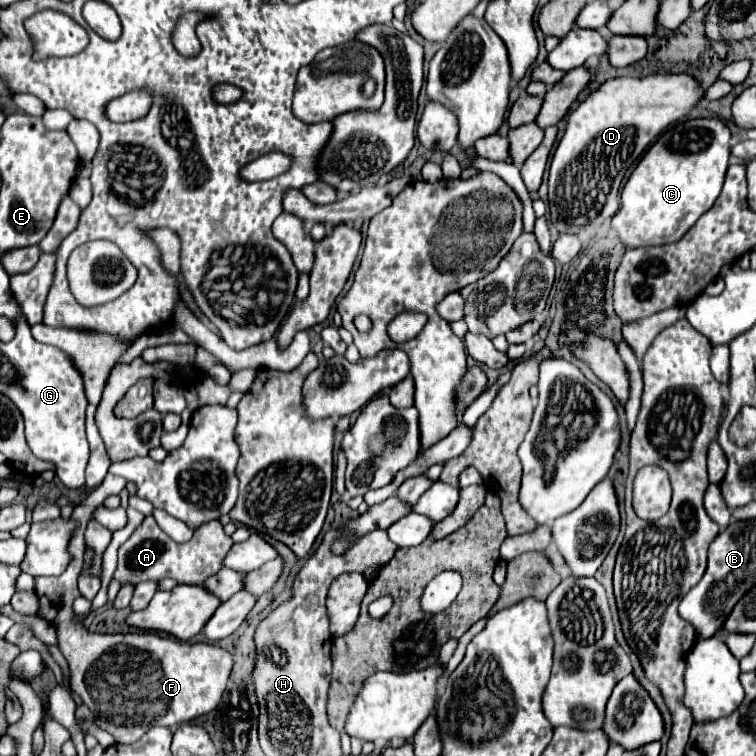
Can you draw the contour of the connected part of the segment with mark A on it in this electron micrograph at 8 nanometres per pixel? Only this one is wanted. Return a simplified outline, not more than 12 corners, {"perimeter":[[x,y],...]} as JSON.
{"perimeter":[[144,517],[118,549],[120,583],[202,583],[232,539],[220,521],[176,543]]}

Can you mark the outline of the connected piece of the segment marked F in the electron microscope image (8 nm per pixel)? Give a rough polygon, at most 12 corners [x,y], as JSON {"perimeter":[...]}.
{"perimeter":[[84,527],[36,579],[70,685],[116,743],[210,713],[232,655],[156,633],[90,633],[72,603]]}

